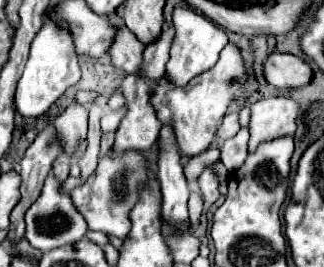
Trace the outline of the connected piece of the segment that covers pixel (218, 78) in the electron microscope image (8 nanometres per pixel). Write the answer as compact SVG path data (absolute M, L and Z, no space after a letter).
M229 43L221 51L217 65L197 75L193 81L189 81L187 87L171 87L167 77L159 81L155 95L153 95L153 107L157 109L159 117L165 123L173 125L183 159L191 159L211 147L211 143L215 141L215 133L221 125L221 119L227 111L227 105L235 97L235 89L243 87L243 83L245 83L245 65L239 55L239 49L233 43Z

